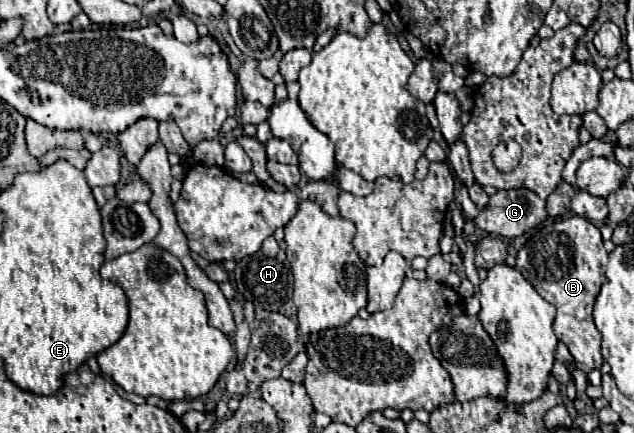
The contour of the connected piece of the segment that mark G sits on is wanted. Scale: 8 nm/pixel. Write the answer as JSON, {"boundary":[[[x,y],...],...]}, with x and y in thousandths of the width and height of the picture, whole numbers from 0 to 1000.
{"boundary":[[[804,436],[776,450],[770,478],[751,497],[748,515],[770,538],[808,552],[845,524],[861,501],[861,464],[845,446],[833,436]]]}

